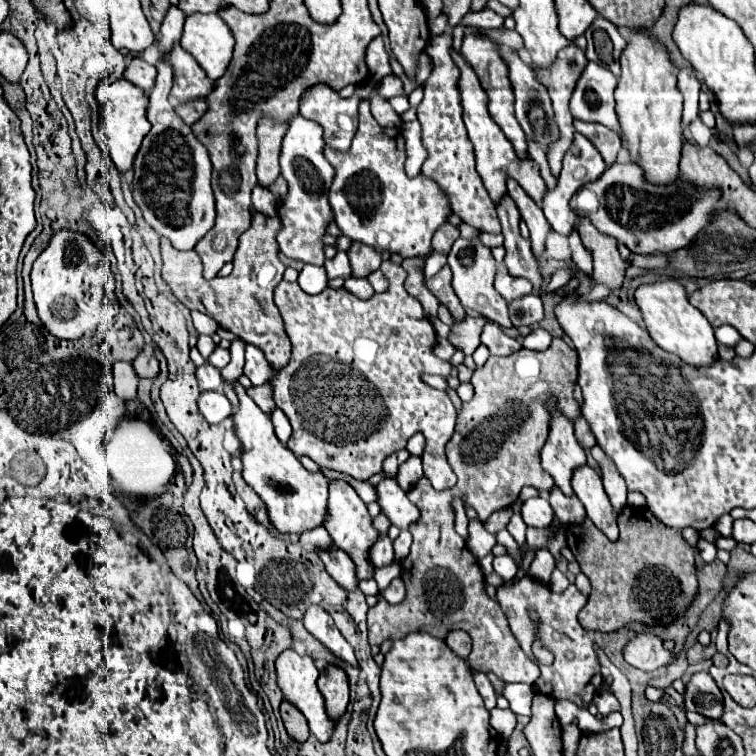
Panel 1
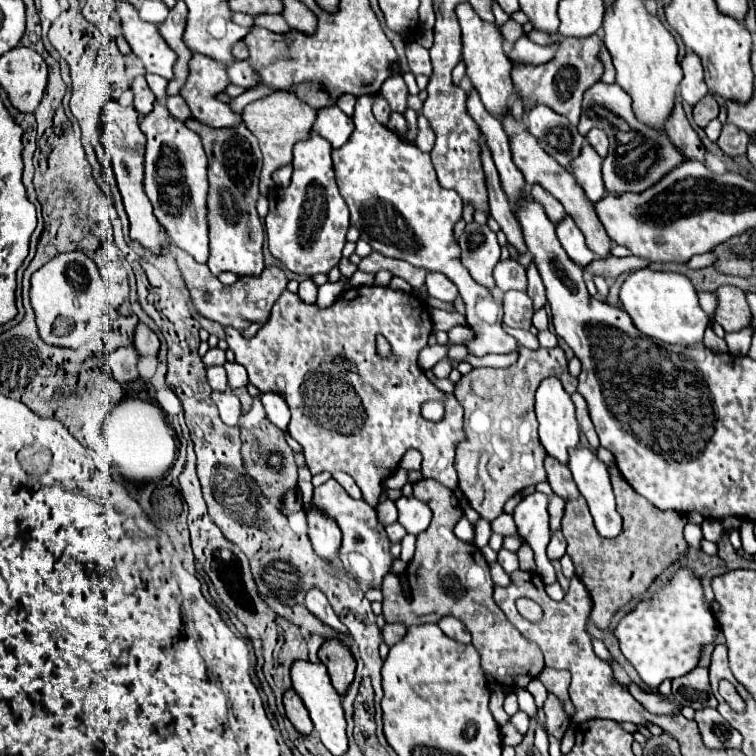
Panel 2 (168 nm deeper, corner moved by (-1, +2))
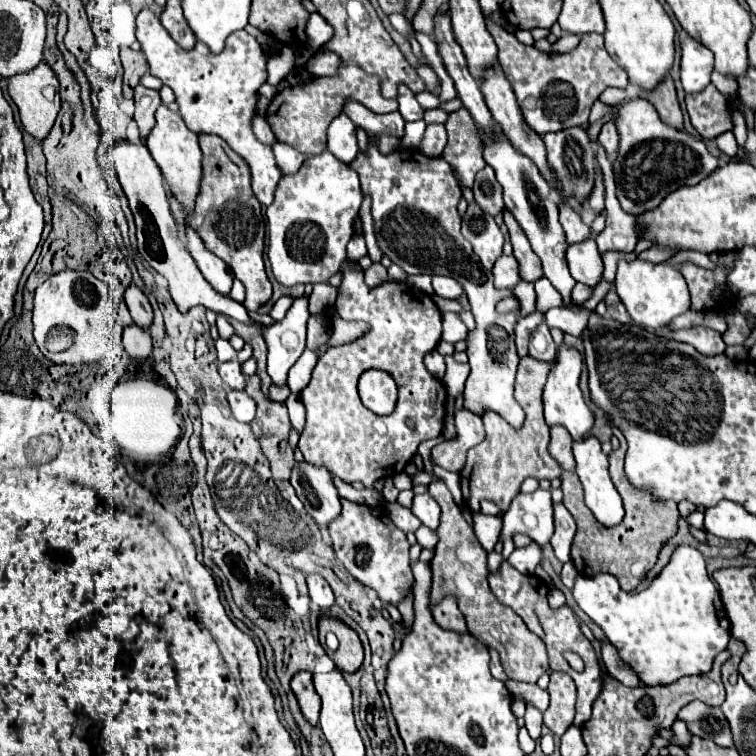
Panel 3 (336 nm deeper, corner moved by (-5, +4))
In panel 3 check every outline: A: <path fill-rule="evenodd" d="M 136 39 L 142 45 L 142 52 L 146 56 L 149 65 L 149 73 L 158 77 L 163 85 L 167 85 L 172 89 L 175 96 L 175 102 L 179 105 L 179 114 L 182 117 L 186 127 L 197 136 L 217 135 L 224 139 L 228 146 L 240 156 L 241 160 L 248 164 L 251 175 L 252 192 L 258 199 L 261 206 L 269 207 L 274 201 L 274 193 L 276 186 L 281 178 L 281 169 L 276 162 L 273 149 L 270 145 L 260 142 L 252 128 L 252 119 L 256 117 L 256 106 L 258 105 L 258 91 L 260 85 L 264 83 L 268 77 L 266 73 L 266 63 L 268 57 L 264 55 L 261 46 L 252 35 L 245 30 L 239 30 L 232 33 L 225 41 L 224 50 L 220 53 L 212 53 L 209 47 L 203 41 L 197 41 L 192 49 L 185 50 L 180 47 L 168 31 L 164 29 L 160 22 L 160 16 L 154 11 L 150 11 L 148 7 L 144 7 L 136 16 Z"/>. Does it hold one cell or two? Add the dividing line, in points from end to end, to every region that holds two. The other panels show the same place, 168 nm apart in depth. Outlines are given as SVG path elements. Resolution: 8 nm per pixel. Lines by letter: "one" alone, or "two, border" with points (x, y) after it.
A: one

